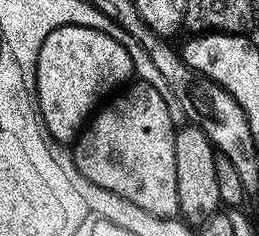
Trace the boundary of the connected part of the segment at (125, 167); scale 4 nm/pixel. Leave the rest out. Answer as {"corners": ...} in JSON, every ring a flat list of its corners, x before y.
{"corners":[[127,83,109,101,110,105,107,103,93,113,92,119,74,141,72,151,80,174,96,186,104,190,112,190,112,194,120,194,120,198,128,198,128,202,136,202,136,206,140,206,140,210,148,210,148,214,174,218,179,215,180,206,180,194,176,194,176,150,174,149,176,123,174,124,173,118,170,117,170,108,166,105,162,94,164,94,162,88,151,84]]}

